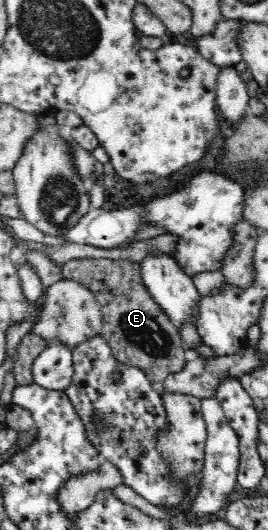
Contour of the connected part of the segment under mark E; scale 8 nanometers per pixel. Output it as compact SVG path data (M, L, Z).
M86 258L72 259L62 265L63 277L77 283L84 284L89 288L95 299L100 303L104 322L101 335L110 345L115 359L121 364L135 367L143 371L149 382L158 385L163 382L167 375L181 372L187 363L184 357L186 347L181 340L180 332L177 327L167 318L167 314L153 301L147 286L142 280L141 266L137 262L126 259L92 259Z

